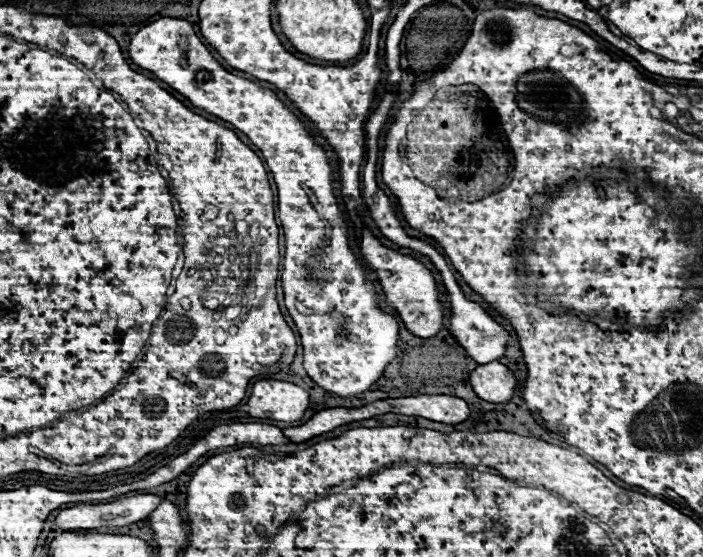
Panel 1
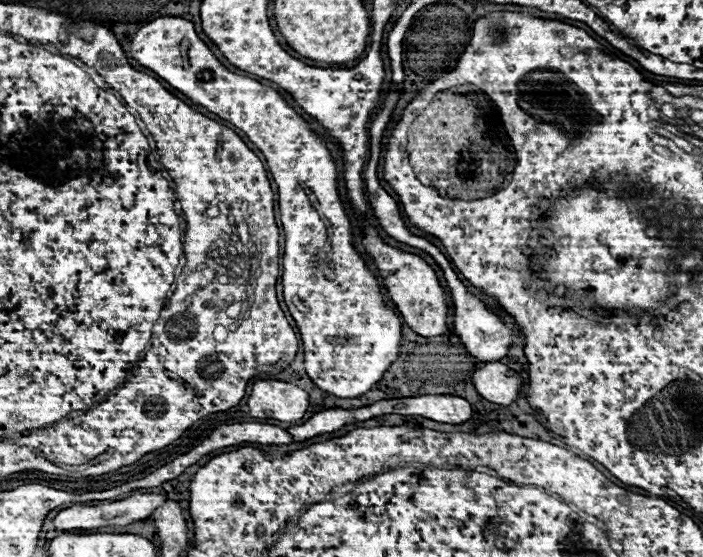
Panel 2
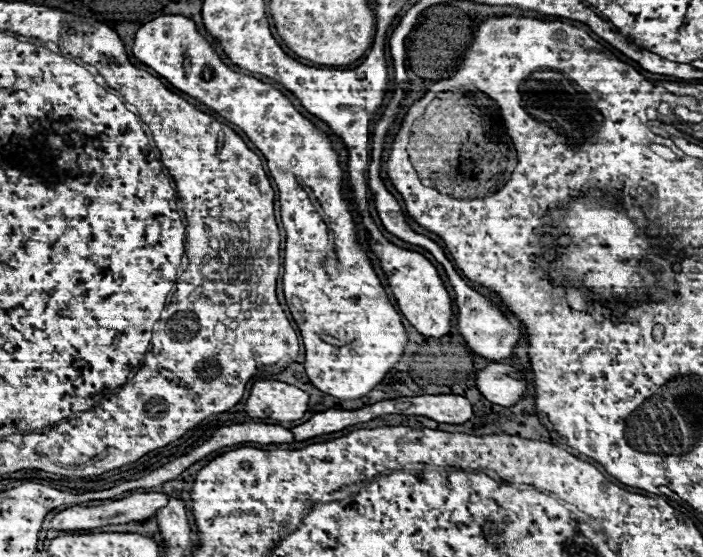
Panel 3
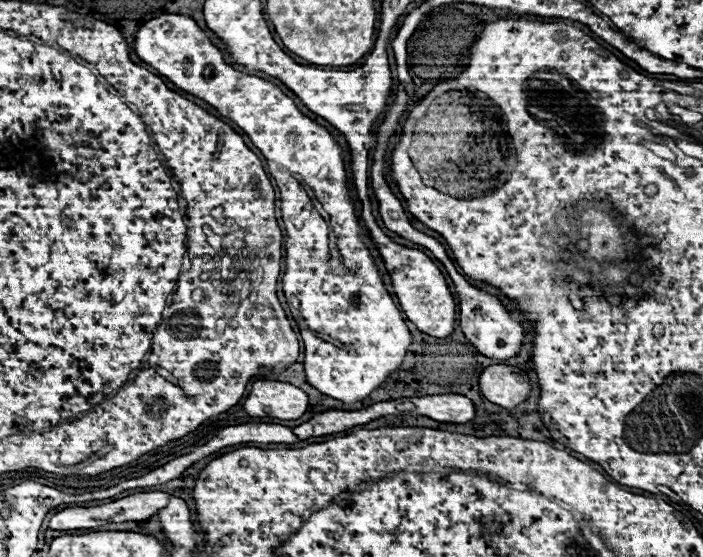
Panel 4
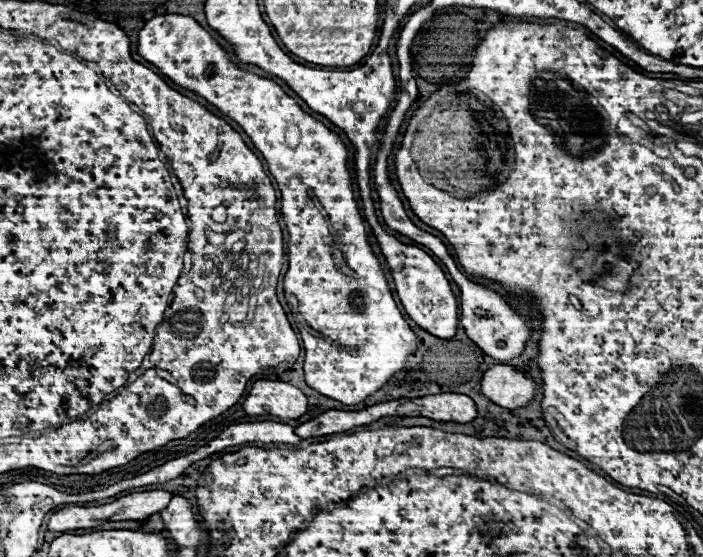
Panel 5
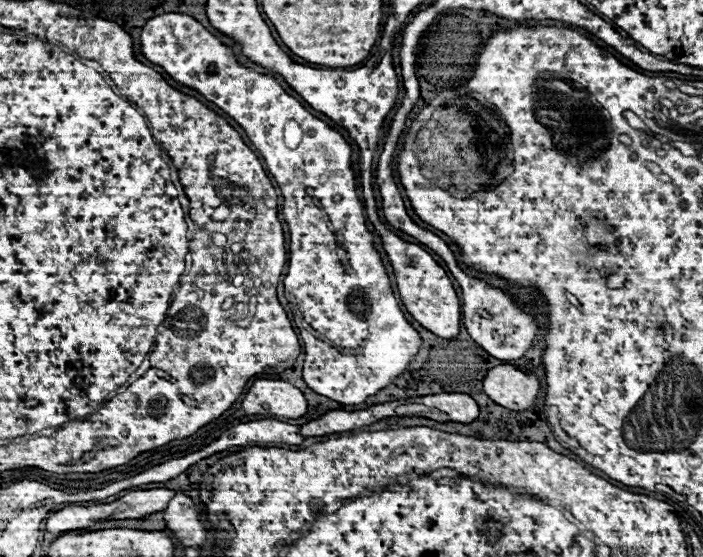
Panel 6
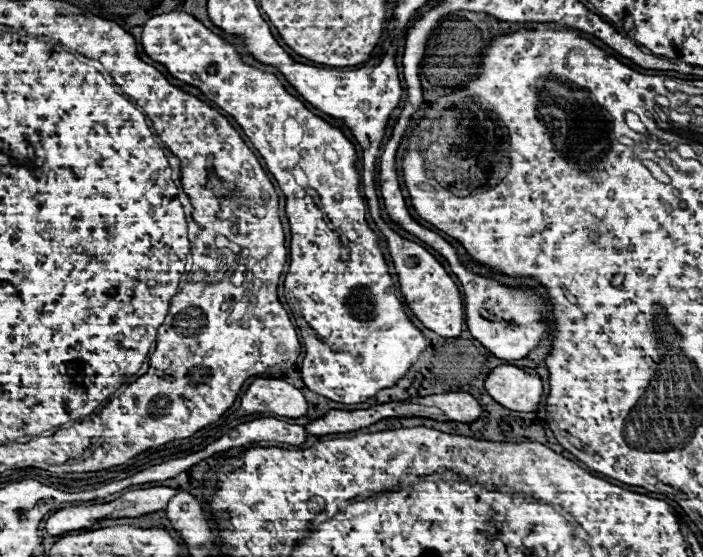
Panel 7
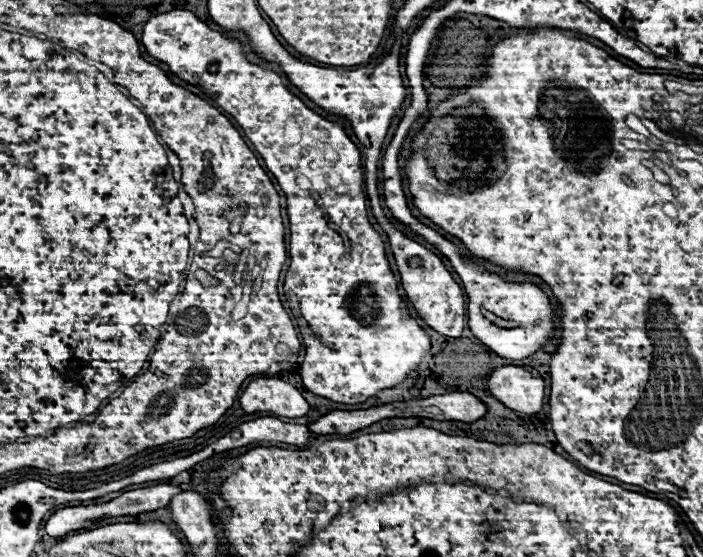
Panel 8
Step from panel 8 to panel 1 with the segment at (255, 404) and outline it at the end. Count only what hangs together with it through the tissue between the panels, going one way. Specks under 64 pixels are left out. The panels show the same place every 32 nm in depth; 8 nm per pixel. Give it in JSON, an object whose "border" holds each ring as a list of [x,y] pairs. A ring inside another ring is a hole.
{"border":[[[258,380],[248,398],[248,414],[278,422],[300,420],[308,408],[308,392],[292,382]]]}

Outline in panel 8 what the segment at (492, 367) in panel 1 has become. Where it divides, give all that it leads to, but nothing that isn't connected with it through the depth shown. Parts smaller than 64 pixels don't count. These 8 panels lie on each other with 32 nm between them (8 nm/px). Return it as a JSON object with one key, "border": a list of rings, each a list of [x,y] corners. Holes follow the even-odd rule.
{"border":[[[502,366],[488,378],[490,392],[508,408],[538,414],[544,404],[544,378],[534,376],[528,366]]]}

